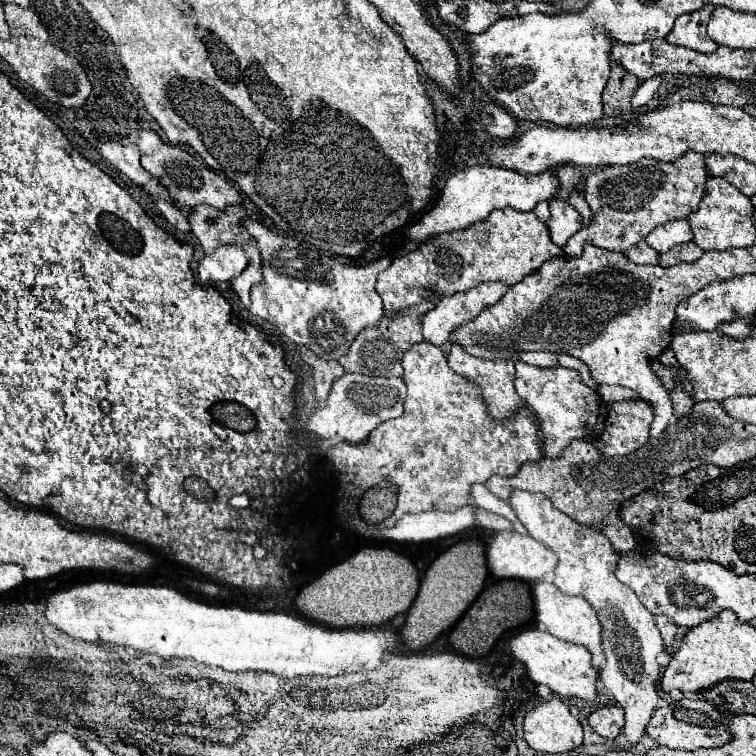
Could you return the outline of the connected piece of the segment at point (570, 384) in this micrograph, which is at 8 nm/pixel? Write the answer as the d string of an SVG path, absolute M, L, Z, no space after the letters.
M515 361L515 391L517 395L535 411L541 423L541 431L545 435L543 451L545 457L557 459L561 451L573 441L573 439L587 439L597 423L601 397L591 391L587 385L581 383L579 373L573 369L553 367L553 369L541 369L523 361Z

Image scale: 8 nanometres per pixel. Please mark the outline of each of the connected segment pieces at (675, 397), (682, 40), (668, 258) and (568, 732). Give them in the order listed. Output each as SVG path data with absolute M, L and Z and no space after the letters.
M677 385L677 387L673 389L673 393L671 393L671 401L673 401L673 407L675 407L675 415L677 415L677 417L687 415L687 413L691 411L691 407L693 407L691 397L683 391L681 385Z
M703 7L697 13L681 15L675 21L675 27L671 29L667 41L677 47L689 47L697 53L713 53L719 45L707 35L707 23L711 13L713 7Z
M679 243L673 249L669 249L667 253L659 255L659 265L661 267L669 267L669 265L677 265L677 263L691 263L697 261L703 255L703 249L697 247L695 243Z
M559 697L529 711L523 721L523 729L527 745L539 753L561 755L583 743L581 723Z

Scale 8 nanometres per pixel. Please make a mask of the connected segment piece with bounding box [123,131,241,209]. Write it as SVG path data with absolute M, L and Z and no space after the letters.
M133 131L129 137L123 139L123 143L131 143L141 151L141 167L149 171L169 191L171 201L179 209L195 207L201 203L213 205L217 209L225 209L227 205L241 205L241 195L231 183L227 183L221 173L215 173L201 159L189 155L185 149L163 143L155 131Z

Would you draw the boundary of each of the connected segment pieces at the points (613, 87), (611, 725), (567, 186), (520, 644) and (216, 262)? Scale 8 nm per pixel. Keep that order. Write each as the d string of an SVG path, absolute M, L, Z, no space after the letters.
M611 63L611 77L603 91L603 107L609 117L623 117L633 113L631 97L639 87L639 79L625 71L619 63Z
M603 707L589 717L589 725L595 733L599 733L603 739L615 739L623 729L623 711L621 707Z
M559 165L559 167L555 169L555 175L557 175L559 181L561 181L561 189L557 191L555 197L557 197L559 201L567 201L569 195L571 195L571 191L581 187L581 177L583 177L583 173L581 173L577 167L573 167L573 165Z
M523 629L523 631L519 631L519 635L511 637L509 649L515 659L525 663L527 673L535 683L551 687L557 695L577 697L577 699L585 699L585 701L595 701L599 697L597 687L595 687L595 683L599 679L599 669L595 669L591 665L591 655L585 647L561 641L539 629Z
M235 243L217 247L211 255L205 255L205 259L199 263L199 279L201 283L223 283L231 281L249 265L247 255L243 249Z

